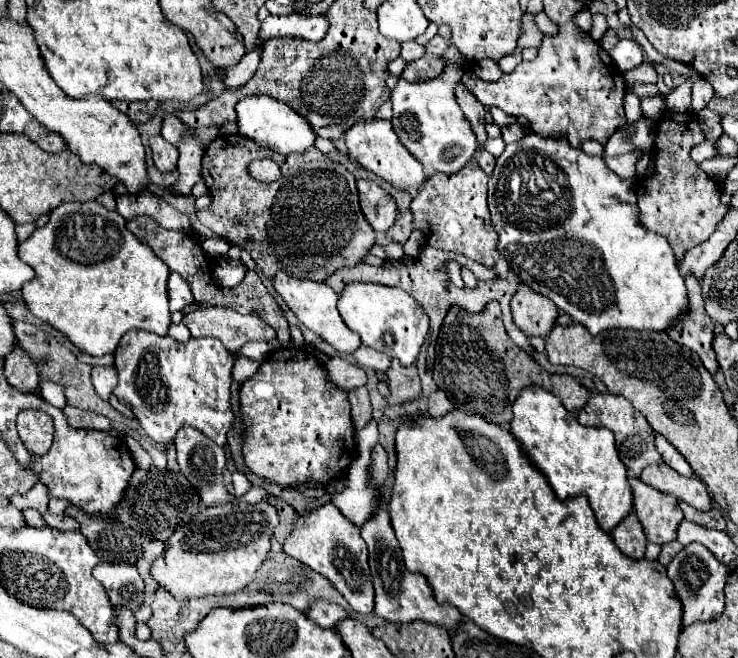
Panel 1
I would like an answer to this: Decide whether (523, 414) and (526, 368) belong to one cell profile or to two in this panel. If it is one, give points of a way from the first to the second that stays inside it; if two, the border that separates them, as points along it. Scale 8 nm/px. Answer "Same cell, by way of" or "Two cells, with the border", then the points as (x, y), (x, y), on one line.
Two cells, with the border (509, 429), (513, 418), (514, 402), (522, 388), (531, 385), (541, 386), (554, 394), (554, 396), (558, 396), (564, 403), (566, 410), (577, 417)

